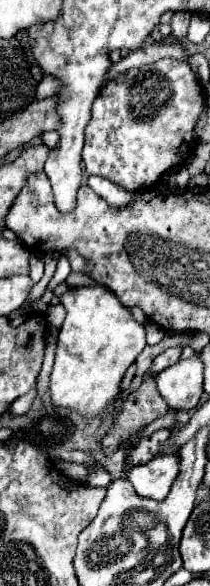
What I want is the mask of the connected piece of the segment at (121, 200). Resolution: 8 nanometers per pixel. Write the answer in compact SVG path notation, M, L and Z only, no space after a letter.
M91 176L91 178L87 180L87 184L89 184L99 196L103 196L103 200L109 202L109 206L115 206L115 208L129 206L129 202L133 202L133 200L139 196L137 190L131 190L131 192L129 192L129 190L123 190L123 186L111 182L111 180L103 178L103 176Z

